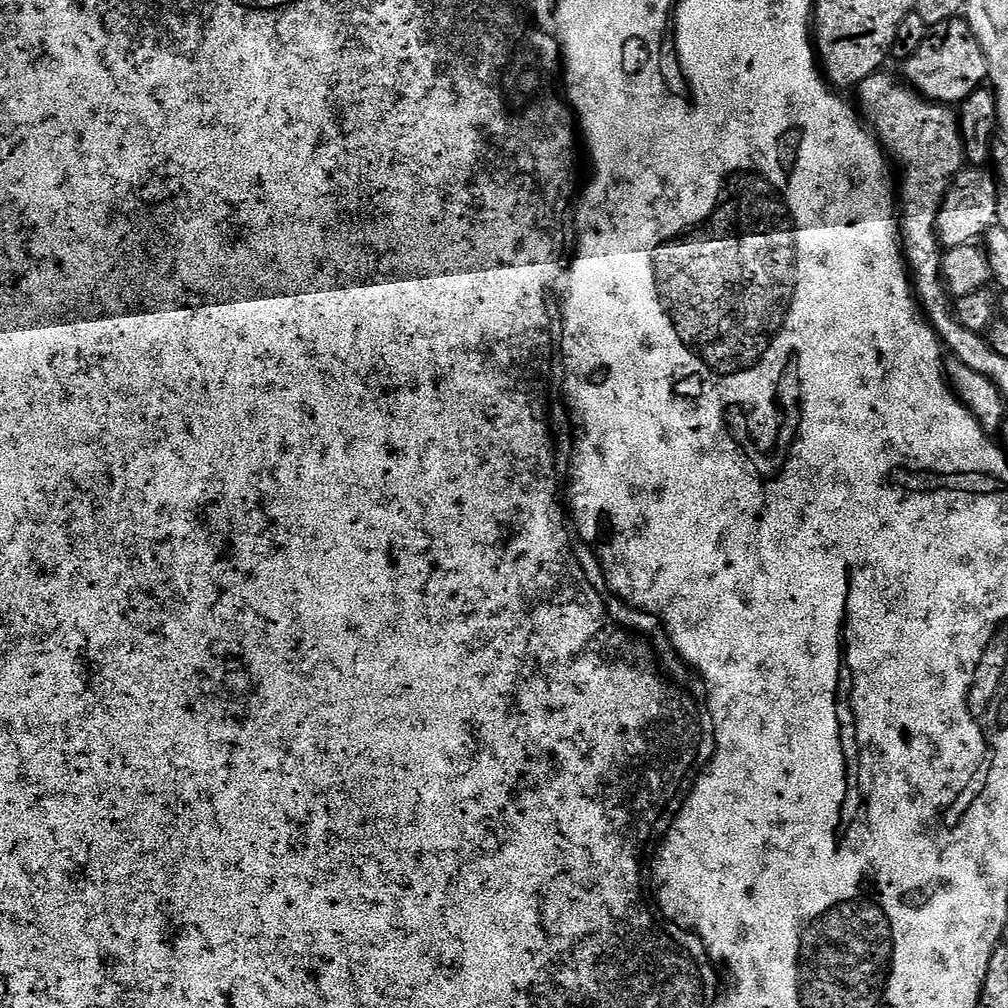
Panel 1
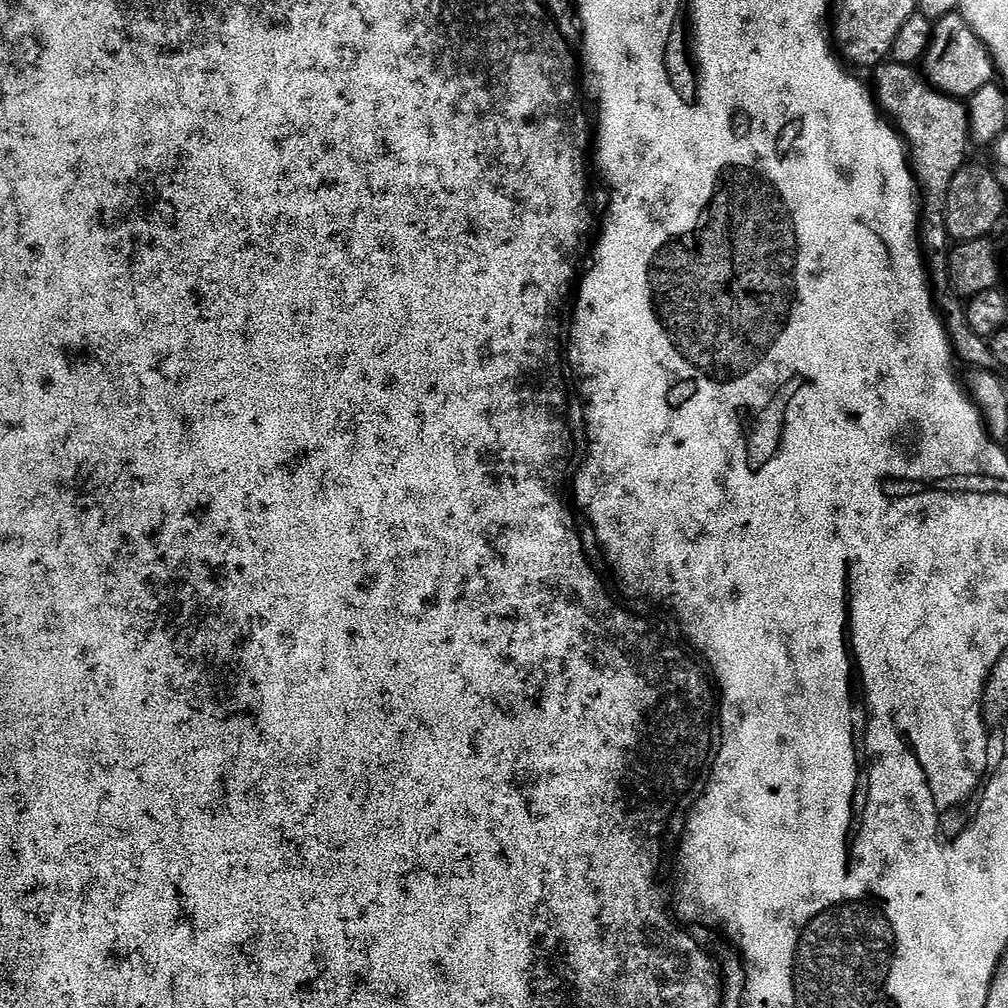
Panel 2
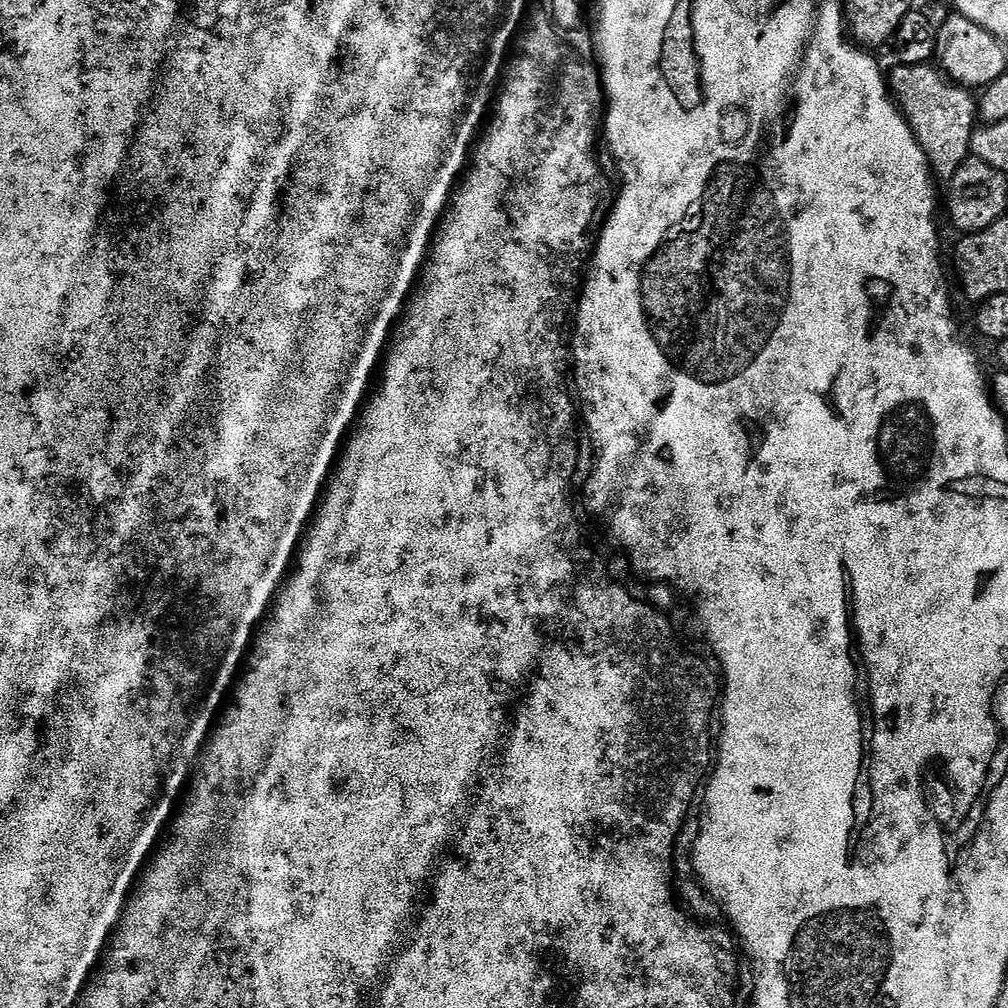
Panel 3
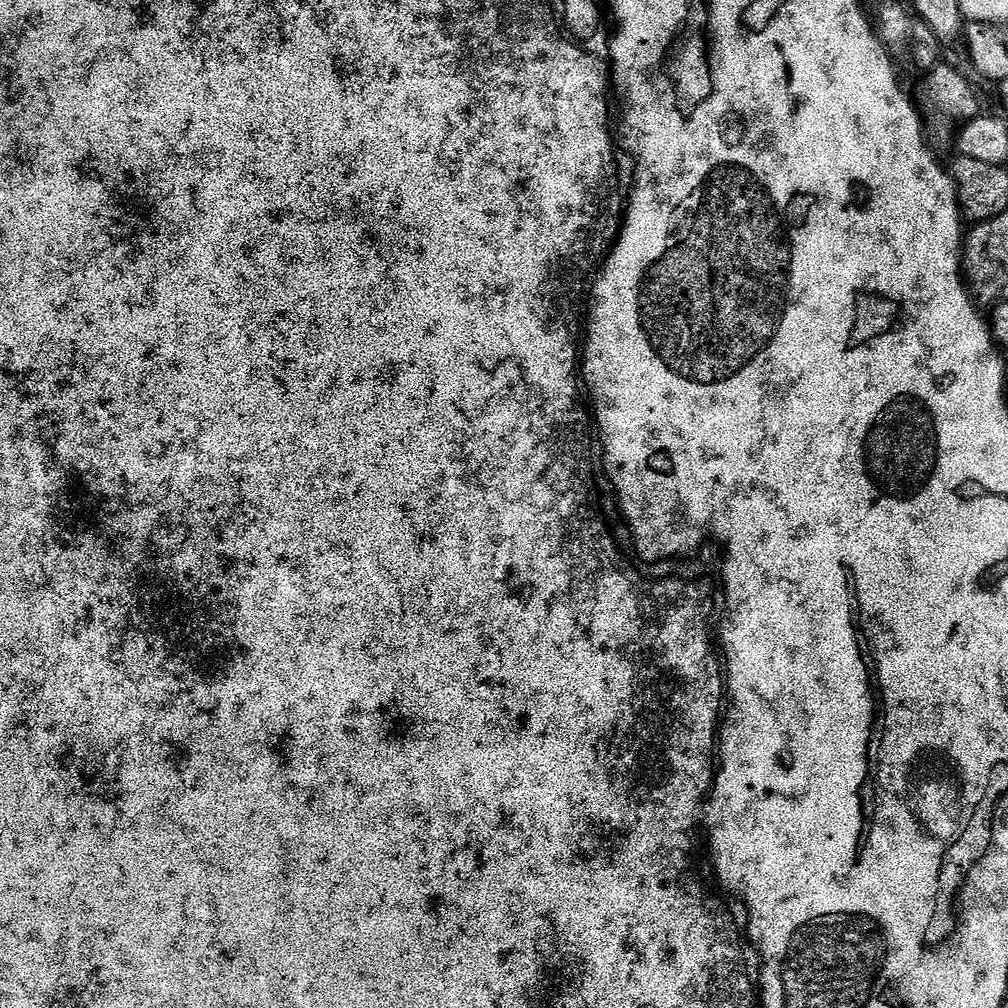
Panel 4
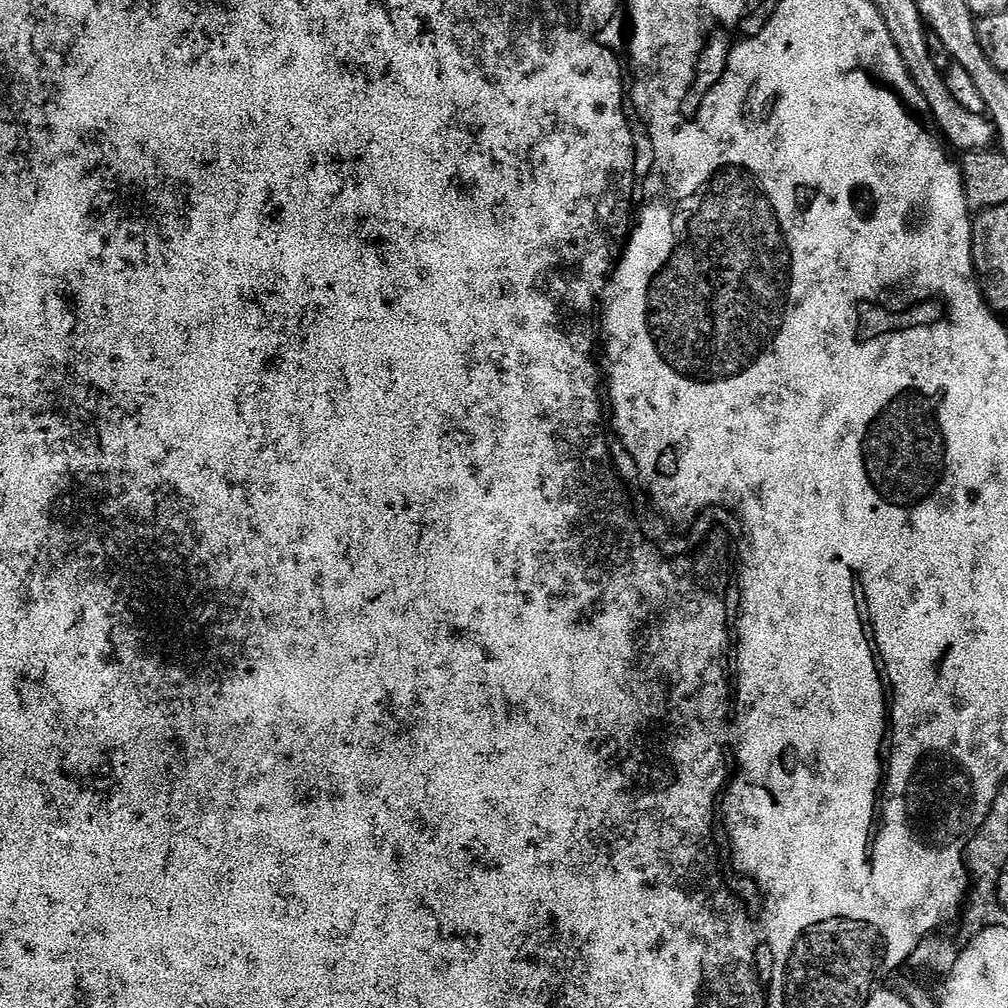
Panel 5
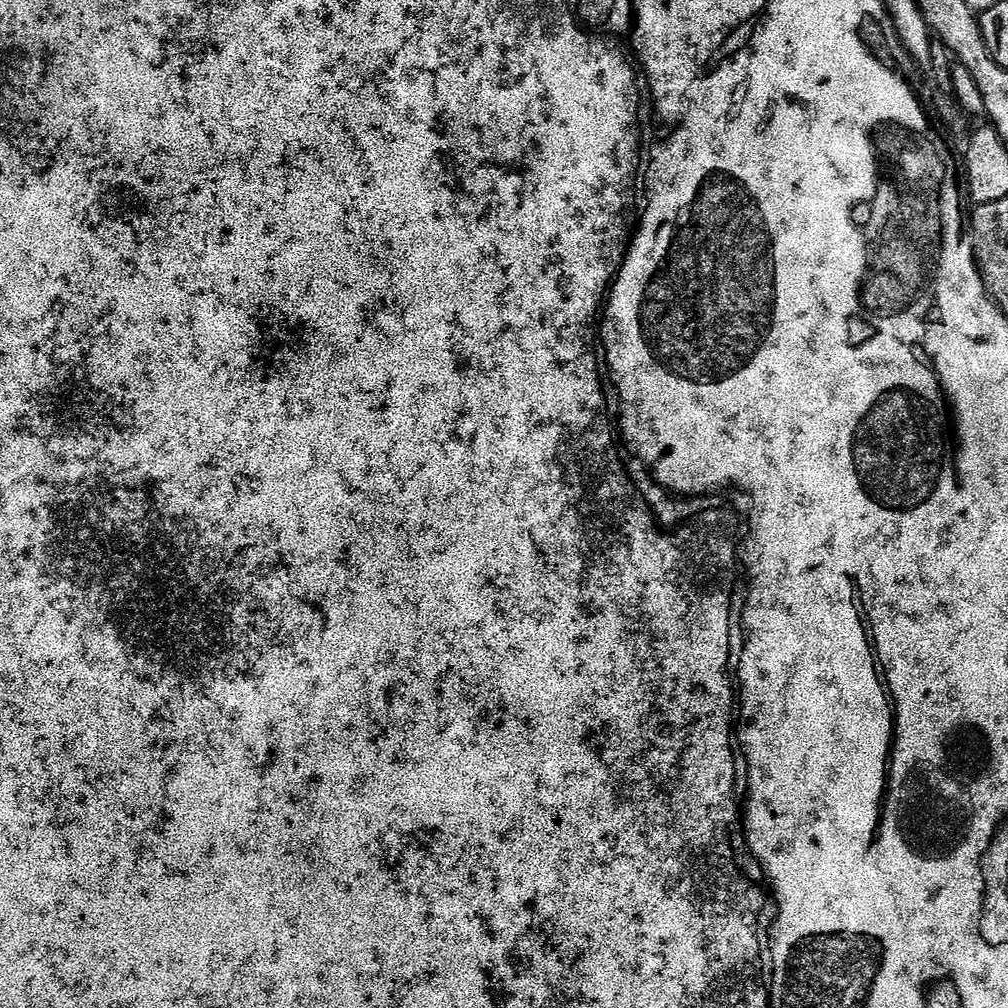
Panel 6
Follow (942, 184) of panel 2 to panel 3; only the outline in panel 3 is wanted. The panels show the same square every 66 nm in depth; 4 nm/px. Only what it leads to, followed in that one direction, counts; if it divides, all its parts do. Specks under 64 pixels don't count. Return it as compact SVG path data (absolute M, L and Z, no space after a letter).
M897 63L893 72L887 73L886 79L891 95L894 97L904 120L916 135L916 141L928 156L928 164L932 167L932 175L937 181L947 182L958 174L958 166L962 166L970 158L972 150L972 133L978 124L978 100L963 84L955 83L944 75L939 67L932 64Z

